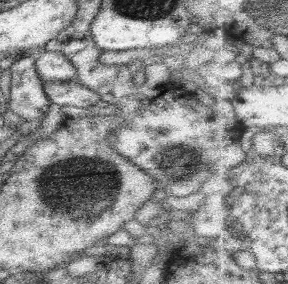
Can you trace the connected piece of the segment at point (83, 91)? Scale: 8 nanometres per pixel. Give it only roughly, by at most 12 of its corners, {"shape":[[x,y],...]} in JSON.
{"shape":[[78,80],[43,81],[59,106],[92,107],[100,96]]}

